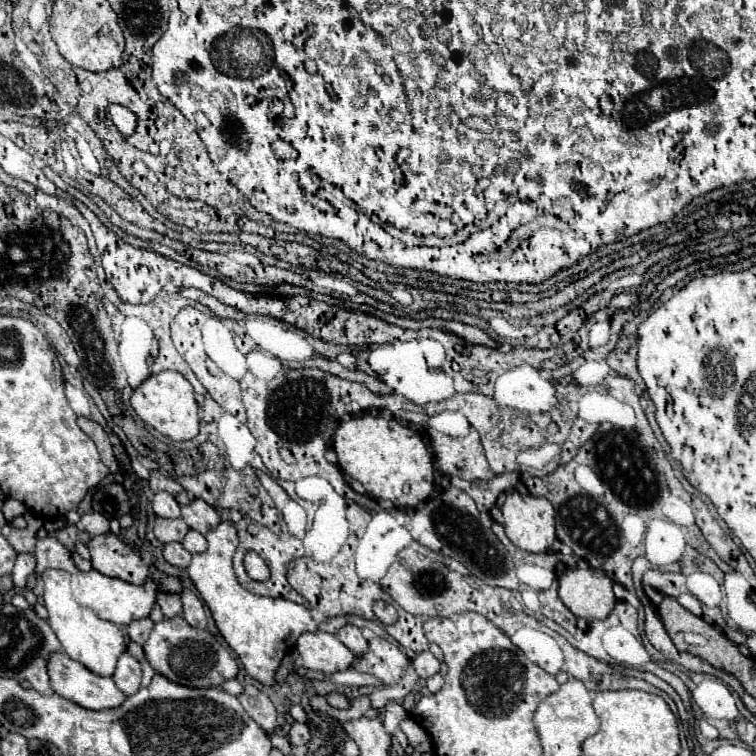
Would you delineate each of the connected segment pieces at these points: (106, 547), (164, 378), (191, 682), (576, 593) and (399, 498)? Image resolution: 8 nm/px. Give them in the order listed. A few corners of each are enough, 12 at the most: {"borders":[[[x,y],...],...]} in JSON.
{"borders":[[[114,534],[88,544],[92,566],[142,586],[148,566]],[[174,370],[132,394],[136,414],[182,442],[198,434],[192,384]],[[184,618],[156,622],[144,656],[190,688],[232,680],[238,662]],[[602,570],[560,576],[560,600],[578,618],[604,620],[616,606]],[[398,420],[340,422],[340,468],[374,498],[418,506],[434,490],[424,440]]]}

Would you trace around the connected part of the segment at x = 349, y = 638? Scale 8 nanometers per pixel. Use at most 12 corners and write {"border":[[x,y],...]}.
{"border":[[348,624],[338,640],[356,656],[366,654],[368,642],[360,628]]}

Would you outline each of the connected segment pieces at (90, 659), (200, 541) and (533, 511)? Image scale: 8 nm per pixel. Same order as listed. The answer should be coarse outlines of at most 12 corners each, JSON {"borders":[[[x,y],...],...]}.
{"borders":[[[46,570],[44,604],[64,652],[112,676],[126,638],[74,600],[70,574]],[[190,530],[182,540],[188,552],[204,552],[206,538],[196,530]],[[512,492],[502,506],[506,536],[529,553],[556,540],[554,506]]]}

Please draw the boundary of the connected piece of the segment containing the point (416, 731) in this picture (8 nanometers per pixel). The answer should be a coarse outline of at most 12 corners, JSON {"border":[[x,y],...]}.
{"border":[[412,718],[402,722],[414,750],[432,752],[430,736]]}

